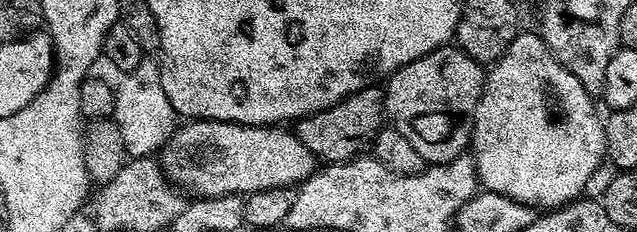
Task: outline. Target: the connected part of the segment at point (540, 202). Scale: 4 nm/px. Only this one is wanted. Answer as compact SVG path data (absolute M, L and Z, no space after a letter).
M517 33L516 39L510 44L510 48L506 48L503 56L498 61L491 63L490 69L487 71L484 80L484 91L480 97L476 117L472 123L470 154L476 164L476 177L479 185L484 190L493 190L502 196L510 196L514 200L533 208L559 208L567 206L569 202L577 201L587 191L584 189L587 188L588 181L595 176L596 169L600 166L600 161L603 163L606 158L604 122L602 118L596 115L596 106L592 102L595 102L593 95L588 94L586 88L582 88L582 84L578 84L578 80L575 79L574 75L566 72L566 68L562 68L562 64L558 64L558 60L552 55L550 48L545 44L539 33Z

